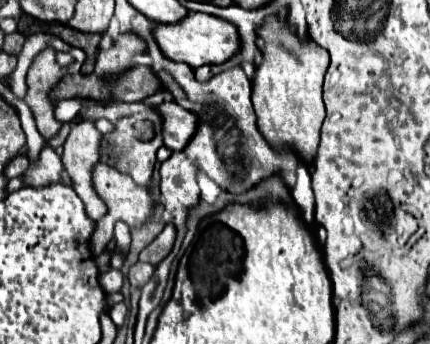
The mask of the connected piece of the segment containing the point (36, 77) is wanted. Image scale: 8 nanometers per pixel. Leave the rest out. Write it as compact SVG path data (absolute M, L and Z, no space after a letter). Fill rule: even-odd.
M45 47L41 53L35 55L27 73L29 89L23 99L31 107L33 117L37 121L37 129L43 139L51 139L63 127L63 123L55 119L55 105L49 101L49 93L65 77L63 67L57 63L55 57L57 51L51 47Z

